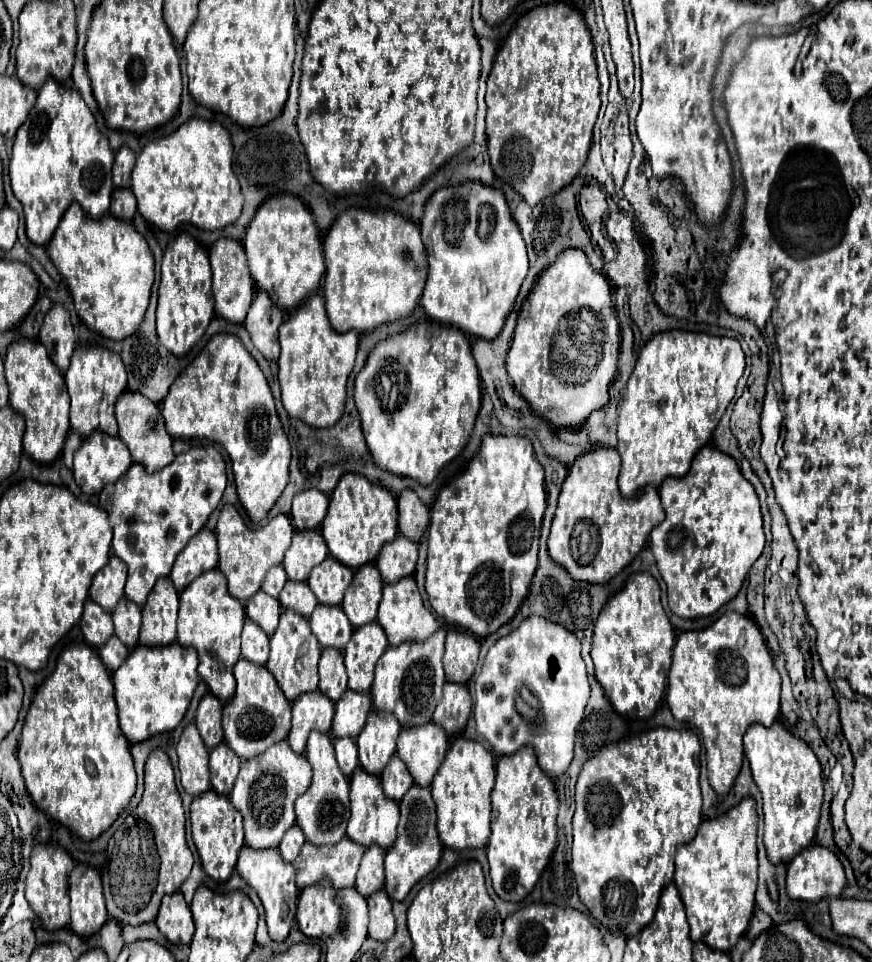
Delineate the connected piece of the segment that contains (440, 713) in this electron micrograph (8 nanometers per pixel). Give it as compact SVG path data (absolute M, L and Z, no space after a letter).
M445 682L443 700L433 712L433 722L441 724L449 736L457 736L465 730L467 718L471 714L471 696L467 686L457 682Z

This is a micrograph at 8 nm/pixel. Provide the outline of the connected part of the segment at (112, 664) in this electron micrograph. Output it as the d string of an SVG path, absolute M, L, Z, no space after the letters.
M111 636L111 638L99 648L99 656L101 656L103 664L105 664L111 672L115 672L115 670L121 666L121 662L125 660L127 654L129 654L129 648L127 648L125 644L121 644L121 640L117 640L117 636Z

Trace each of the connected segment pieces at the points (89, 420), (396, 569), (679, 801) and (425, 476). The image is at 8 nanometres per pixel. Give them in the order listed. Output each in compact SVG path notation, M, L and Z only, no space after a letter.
M97 344L77 346L71 356L71 364L65 372L65 386L71 396L69 422L75 432L79 432L85 438L89 436L89 432L93 432L93 428L101 428L103 432L117 436L117 420L113 414L113 404L125 392L127 372L125 366L121 364L121 358L115 352Z
M401 534L393 542L387 542L377 556L377 568L383 582L397 582L405 576L411 576L415 572L415 562L417 544Z
M655 728L643 736L605 746L581 768L575 788L571 870L575 874L581 902L587 906L591 916L613 934L629 938L649 924L661 888L673 880L673 858L677 846L693 840L701 824L699 756L701 744L691 730Z
M425 320L377 342L369 352L363 370L355 378L353 400L375 464L387 472L397 472L399 476L415 478L421 484L431 484L439 470L465 448L481 408L481 382L469 340L457 328Z

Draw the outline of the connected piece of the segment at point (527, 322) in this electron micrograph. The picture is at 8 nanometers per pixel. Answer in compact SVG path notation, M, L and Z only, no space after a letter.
M565 250L557 262L545 268L533 292L525 298L507 356L507 372L515 390L529 402L537 416L555 426L577 426L583 424L593 410L609 402L607 392L617 372L619 342L619 322L609 280L591 266L585 252Z

